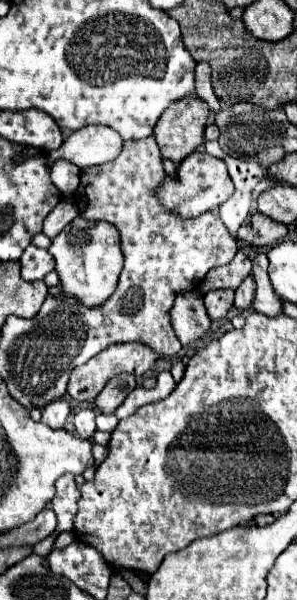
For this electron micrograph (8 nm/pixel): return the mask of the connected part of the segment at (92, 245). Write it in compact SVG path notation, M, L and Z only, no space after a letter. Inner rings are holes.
M78 217L69 227L64 227L50 245L50 253L56 259L56 271L60 275L64 293L74 295L86 307L100 307L116 289L122 271L122 251L118 229L106 221L97 221L98 227L88 227L88 221Z

